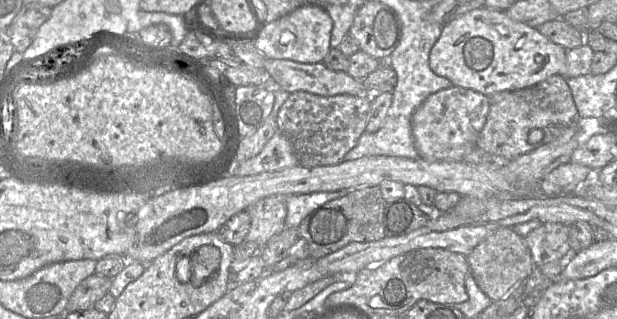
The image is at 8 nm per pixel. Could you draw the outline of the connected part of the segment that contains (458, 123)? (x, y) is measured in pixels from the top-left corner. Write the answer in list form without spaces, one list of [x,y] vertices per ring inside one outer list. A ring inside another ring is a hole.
[[[453,85],[431,94],[411,118],[413,141],[419,157],[428,161],[496,165],[497,159],[477,146],[477,139],[488,113],[489,97],[472,89]]]

